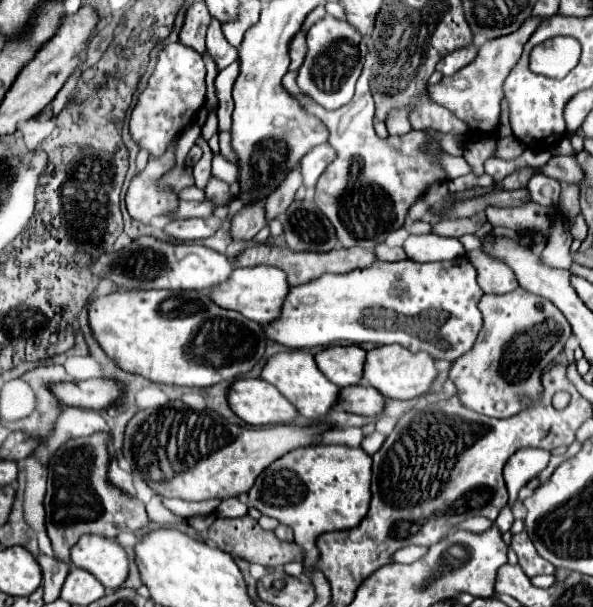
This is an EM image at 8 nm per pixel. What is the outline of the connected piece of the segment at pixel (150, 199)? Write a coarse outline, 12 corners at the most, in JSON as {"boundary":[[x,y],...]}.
{"boundary":[[174,145],[150,159],[126,193],[132,219],[150,223],[170,213],[178,197],[156,189],[174,165]]}

